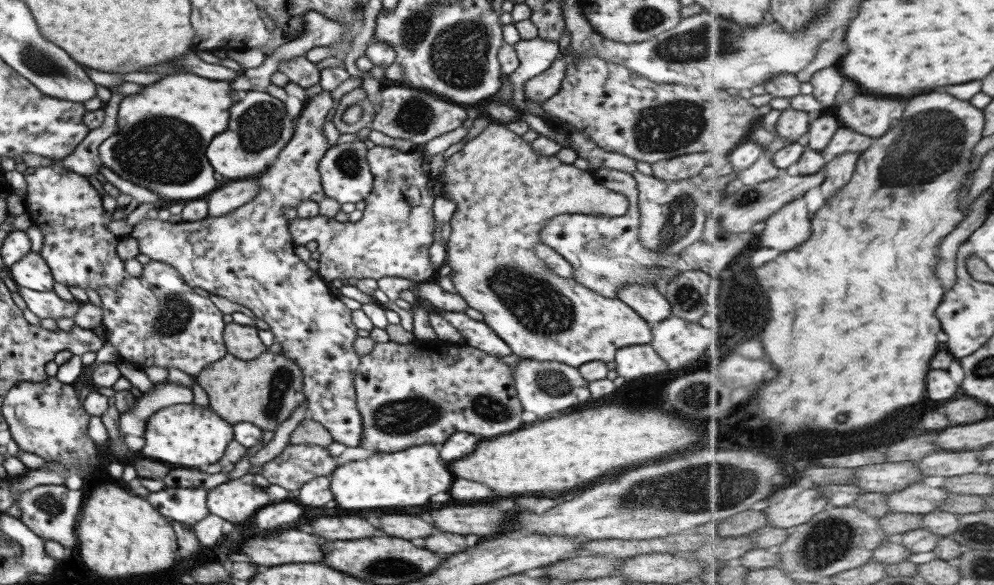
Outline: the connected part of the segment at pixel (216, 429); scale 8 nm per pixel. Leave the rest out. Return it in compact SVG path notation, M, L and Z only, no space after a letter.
M192 402L167 406L155 412L147 421L144 438L146 446L139 453L141 457L168 462L171 466L201 470L224 456L228 442L234 438L234 431L233 425L209 406Z

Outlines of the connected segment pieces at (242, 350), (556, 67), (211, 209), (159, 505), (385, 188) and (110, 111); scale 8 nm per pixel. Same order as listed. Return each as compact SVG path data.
M230 322L223 332L227 352L243 361L254 360L268 350L259 337L259 329Z
M559 57L551 68L526 82L524 86L525 98L537 102L536 104L543 104L545 100L560 91L564 73L566 73L566 62Z
M257 177L240 179L236 182L230 180L228 186L226 186L226 180L222 180L221 186L205 198L208 214L215 217L222 216L249 203L260 192L256 179Z
M172 488L151 492L148 502L163 517L193 527L209 513L205 488Z
M375 145L367 150L367 163L373 177L373 188L365 198L366 207L358 222L338 222L320 214L312 218L297 217L294 220L288 220L288 228L296 246L305 245L312 240L318 243L317 250L320 252L320 258L317 272L325 281L331 282L336 278L378 280L384 276L400 276L416 283L435 278L438 268L432 264L428 255L428 249L435 240L435 216L433 215L435 197L432 191L428 191L431 178L424 175L422 162L423 157L418 150L400 151L395 147Z
M114 92L108 104L104 104L102 108L105 113L102 126L91 130L82 142L60 161L63 166L85 177L98 174L101 167L100 146L118 130L116 114L118 114L120 100L122 100L122 94Z

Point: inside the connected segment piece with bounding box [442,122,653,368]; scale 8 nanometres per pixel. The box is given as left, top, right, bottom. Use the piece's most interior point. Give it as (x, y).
(504, 192)

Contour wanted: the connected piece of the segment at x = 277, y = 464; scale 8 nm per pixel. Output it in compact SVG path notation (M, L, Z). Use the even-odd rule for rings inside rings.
M290 444L284 449L282 454L279 454L276 458L273 458L268 462L265 462L262 465L262 468L263 469L261 472L258 472L258 474L266 477L269 480L269 484L279 484L286 490L298 490L302 484L310 482L310 480L316 476L330 476L330 474L336 470L336 462L332 459L332 455L330 455L330 451L328 451L327 447L307 444Z

